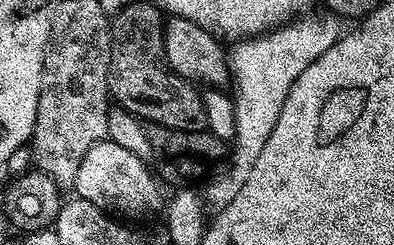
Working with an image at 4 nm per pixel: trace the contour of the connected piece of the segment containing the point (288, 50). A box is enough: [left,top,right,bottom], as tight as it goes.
[204,16,343,210]

